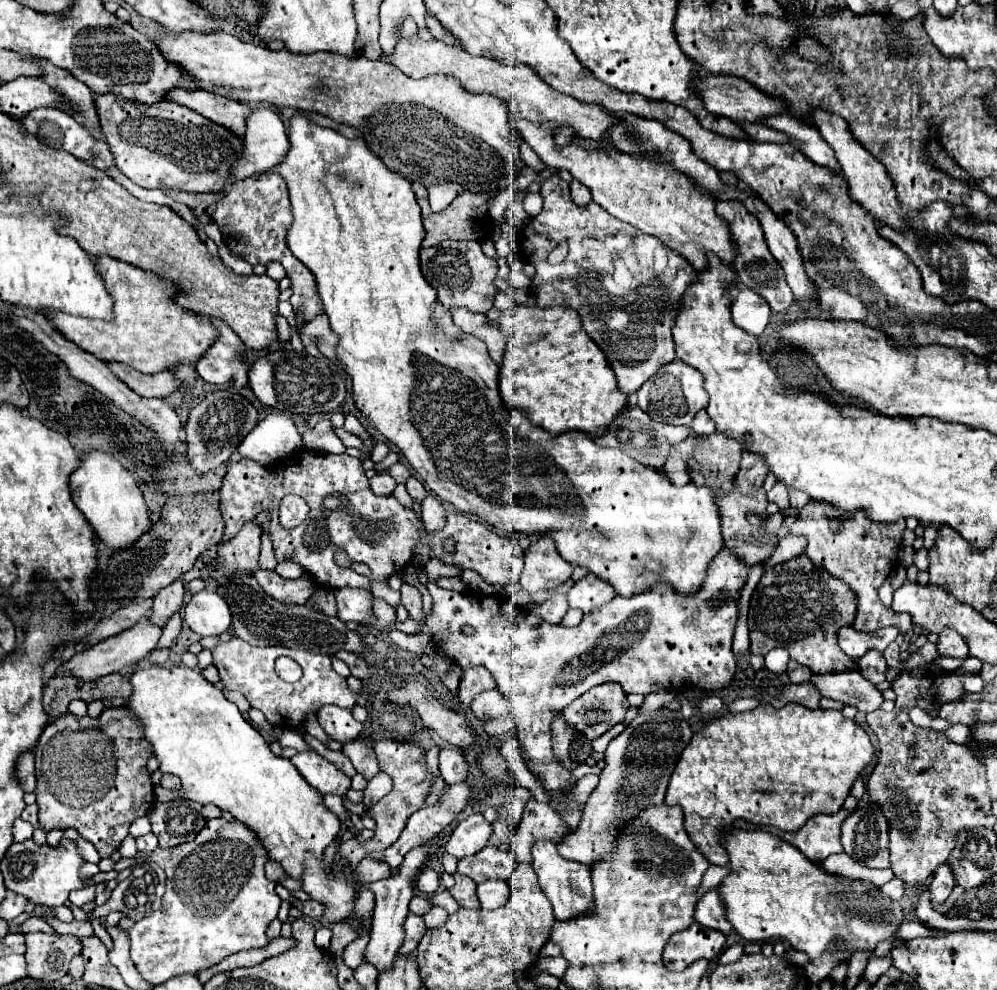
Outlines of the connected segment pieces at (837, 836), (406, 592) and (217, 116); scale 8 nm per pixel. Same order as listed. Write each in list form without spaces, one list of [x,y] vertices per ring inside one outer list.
[[[839,810],[837,814],[817,814],[813,818],[807,820],[807,824],[793,832],[779,832],[777,828],[771,830],[773,836],[781,836],[781,840],[793,844],[795,848],[799,848],[811,862],[821,864],[827,856],[843,852],[843,844],[841,844],[841,822],[849,816],[849,812]]]
[[[409,584],[401,586],[401,604],[417,624],[425,622],[425,614],[421,608],[421,594],[415,586],[409,586]]]
[[[171,88],[167,92],[167,98],[199,112],[201,116],[209,118],[211,122],[217,122],[217,124],[229,128],[237,136],[243,136],[243,132],[245,132],[245,118],[249,116],[247,104],[223,98],[223,96],[207,92],[207,90],[185,90],[185,88]]]

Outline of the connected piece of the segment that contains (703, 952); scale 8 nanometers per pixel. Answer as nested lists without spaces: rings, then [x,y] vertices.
[[[691,924],[687,930],[671,936],[663,958],[669,970],[685,970],[691,962],[705,958],[713,960],[725,948],[727,936],[721,932],[713,932],[701,924]]]

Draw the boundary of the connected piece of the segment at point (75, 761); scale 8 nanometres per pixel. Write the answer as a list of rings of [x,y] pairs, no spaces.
[[[105,708],[99,718],[75,716],[71,712],[61,714],[51,720],[43,730],[35,750],[35,770],[37,770],[37,806],[39,806],[39,826],[43,830],[65,830],[75,828],[81,838],[89,840],[101,858],[109,858],[117,850],[123,838],[129,834],[129,824],[145,816],[153,806],[153,784],[147,772],[147,760],[153,754],[151,744],[143,736],[141,722],[127,708]]]

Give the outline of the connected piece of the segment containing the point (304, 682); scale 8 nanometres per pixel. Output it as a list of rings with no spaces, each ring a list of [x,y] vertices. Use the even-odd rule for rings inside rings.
[[[233,636],[229,642],[219,642],[211,652],[213,652],[213,666],[219,670],[225,690],[241,692],[251,702],[251,706],[261,710],[267,722],[275,728],[297,730],[305,724],[309,714],[315,714],[326,704],[338,703],[339,707],[346,709],[352,709],[356,705],[356,697],[347,686],[347,678],[339,676],[333,670],[331,660],[325,654],[313,654],[309,650],[291,650],[285,646],[257,648],[245,640],[239,640],[237,636]],[[277,656],[293,658],[303,668],[303,678],[295,684],[283,682],[273,670]]]

